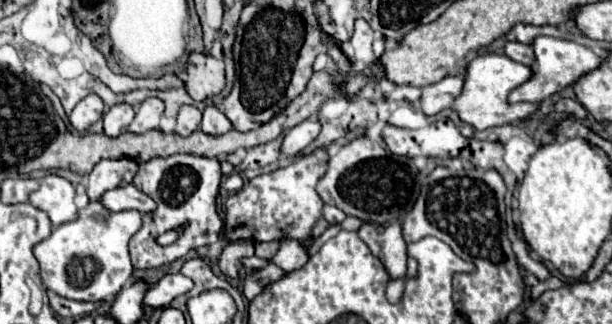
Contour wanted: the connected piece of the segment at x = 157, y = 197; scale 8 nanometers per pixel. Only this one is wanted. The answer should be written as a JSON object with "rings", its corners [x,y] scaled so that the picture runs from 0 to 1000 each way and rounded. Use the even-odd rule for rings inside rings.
{"rings":[[[309,472],[250,485],[227,503],[227,534],[217,552],[217,571],[243,602],[257,627],[257,645],[234,664],[234,701],[211,744],[211,781],[221,830],[253,830],[270,812],[283,812],[302,793],[312,769],[345,756],[358,738],[364,707],[364,682],[355,651],[361,540],[364,534],[355,491]],[[292,701],[299,701],[299,719],[289,731],[289,744],[283,744],[279,756],[257,756],[257,731],[263,719]]]}

